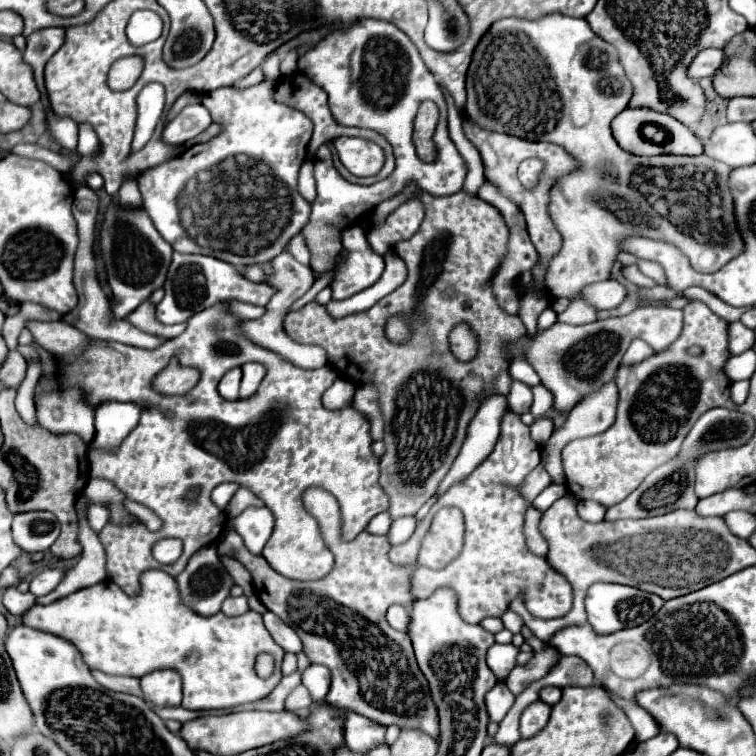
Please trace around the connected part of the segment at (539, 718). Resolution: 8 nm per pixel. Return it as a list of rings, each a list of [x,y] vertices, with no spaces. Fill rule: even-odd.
[[[537,700],[533,702],[523,714],[521,714],[521,726],[519,726],[519,732],[521,732],[521,738],[531,738],[535,736],[549,720],[549,714],[551,714],[551,706]]]

